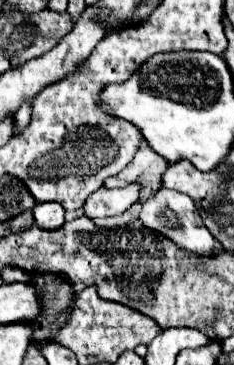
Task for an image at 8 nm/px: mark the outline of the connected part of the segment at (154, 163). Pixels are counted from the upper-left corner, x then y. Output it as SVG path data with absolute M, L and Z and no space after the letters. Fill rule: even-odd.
M141 146L141 150L135 154L133 162L125 166L123 172L119 172L117 176L111 176L105 180L107 188L123 188L129 184L141 184L141 196L139 200L147 200L153 194L157 194L157 190L163 186L163 174L167 170L169 162L157 154L153 148L149 146Z

